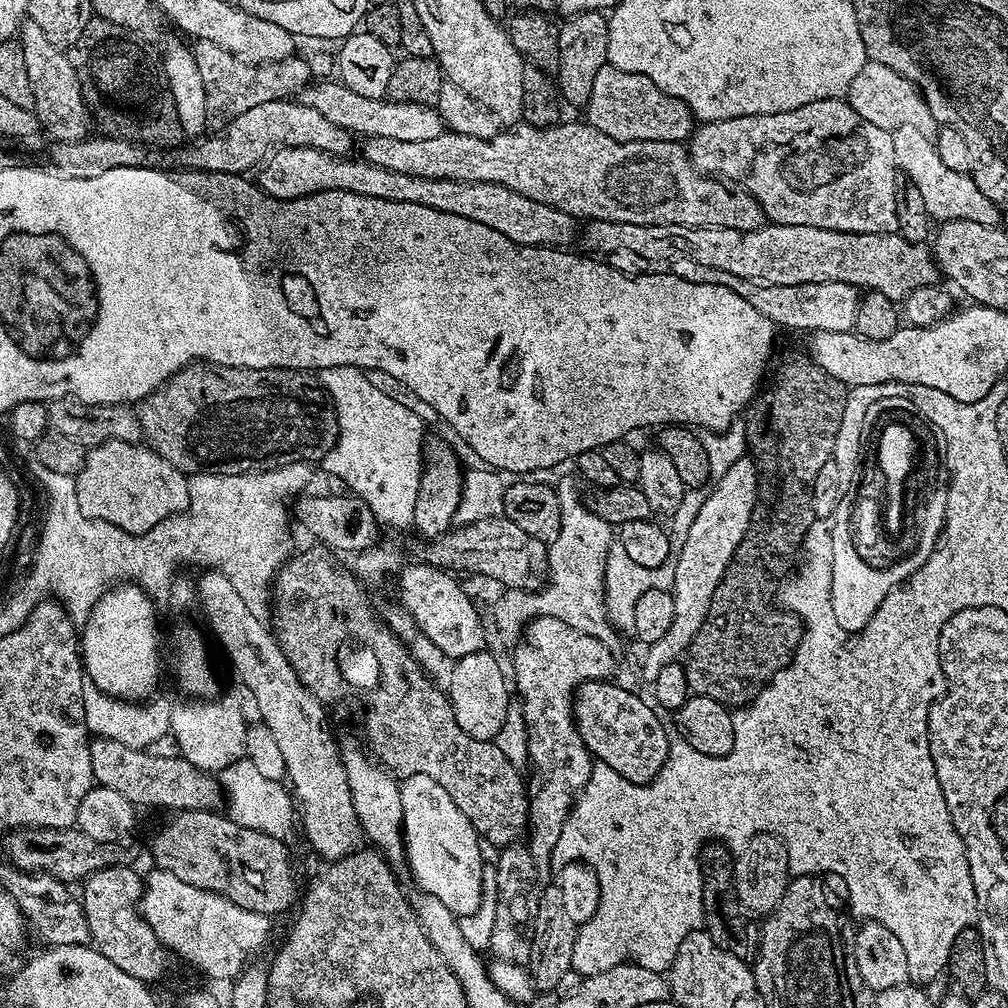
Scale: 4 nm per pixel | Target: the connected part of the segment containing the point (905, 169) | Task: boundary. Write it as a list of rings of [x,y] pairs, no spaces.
[[[898,126],[892,131],[894,142],[894,158],[896,167],[909,180],[918,186],[922,193],[922,202],[926,202],[926,210],[932,215],[933,221],[969,220],[983,224],[999,225],[1002,217],[996,204],[978,190],[968,172],[950,170],[938,152],[933,137],[929,133],[918,130],[918,126]]]

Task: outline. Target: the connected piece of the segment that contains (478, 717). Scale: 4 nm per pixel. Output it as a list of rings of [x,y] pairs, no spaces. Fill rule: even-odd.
[[[488,650],[464,655],[456,661],[454,675],[446,691],[458,726],[478,741],[493,741],[510,715],[508,688],[510,692],[509,683],[507,686],[499,662],[488,653]]]

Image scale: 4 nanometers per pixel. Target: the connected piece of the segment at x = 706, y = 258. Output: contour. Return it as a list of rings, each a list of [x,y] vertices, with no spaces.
[[[589,220],[583,225],[582,240],[583,236],[585,246],[593,248],[588,249],[593,253],[607,254],[614,250],[631,250],[634,254],[646,258],[652,266],[664,266],[678,258],[690,258],[694,262],[702,262],[702,266],[726,270],[726,274],[752,280],[755,284],[798,286],[814,282],[846,282],[854,288],[886,294],[886,298],[894,302],[903,301],[915,288],[936,284],[938,280],[938,265],[933,249],[927,243],[911,244],[909,240],[891,232],[839,232],[822,230],[818,226],[786,226],[771,222],[765,223],[764,227],[758,230],[743,232],[729,228],[699,228],[685,224],[654,226],[613,220]]]

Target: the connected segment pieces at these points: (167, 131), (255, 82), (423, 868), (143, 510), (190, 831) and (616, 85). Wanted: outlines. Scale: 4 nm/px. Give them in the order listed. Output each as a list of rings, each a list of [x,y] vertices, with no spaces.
[[[93,18],[86,22],[82,38],[67,49],[67,54],[78,74],[91,119],[103,135],[145,144],[147,148],[175,150],[185,143],[186,137],[178,122],[174,94],[170,94],[164,76],[161,53],[152,48],[155,47],[135,32],[114,26],[114,22]]]
[[[209,40],[195,41],[192,53],[202,74],[202,86],[206,89],[206,118],[216,126],[227,124],[238,114],[250,110],[250,106],[258,106],[258,102],[299,97],[314,80],[307,59],[299,60],[296,54],[269,64],[248,64]]]
[[[411,774],[405,777],[405,780],[399,781],[399,786],[404,819],[406,865],[408,864],[409,870],[412,871],[412,876],[416,879],[416,884],[420,887],[419,891],[423,895],[433,896],[438,902],[442,902],[442,906],[446,906],[446,910],[450,910],[457,918],[470,917],[478,910],[480,897],[484,895],[486,865],[484,865],[484,856],[480,853],[482,841],[476,835],[474,826],[470,826],[466,814],[462,814],[462,810],[458,810],[454,802],[450,802],[450,794],[446,794],[446,790],[442,790],[442,786],[434,782],[434,778]]]
[[[111,440],[85,455],[77,484],[78,506],[90,519],[113,523],[136,536],[157,526],[168,515],[183,513],[188,505],[188,476],[143,443]]]
[[[180,810],[169,815],[172,817],[157,830],[152,840],[152,860],[156,863],[153,865],[161,872],[174,874],[174,878],[182,878],[182,882],[190,882],[190,886],[213,892],[234,902],[234,906],[242,906],[242,910],[254,910],[269,918],[276,918],[279,912],[291,913],[298,904],[298,888],[296,892],[296,872],[288,861],[285,841],[258,829],[239,825],[229,815],[219,816],[218,813],[216,810]]]
[[[611,66],[598,70],[594,78],[594,90],[591,91],[586,105],[587,112],[586,122],[590,126],[602,130],[602,134],[618,142],[684,142],[689,139],[694,128],[694,117],[684,100],[674,98],[658,86],[654,86],[649,76],[630,74]]]

